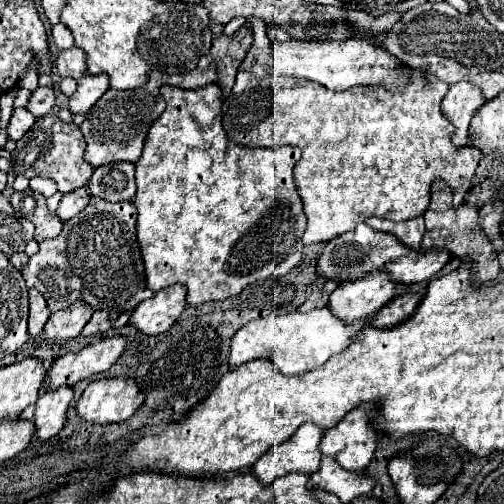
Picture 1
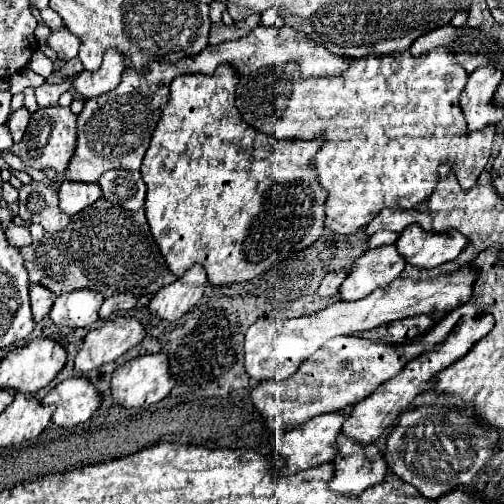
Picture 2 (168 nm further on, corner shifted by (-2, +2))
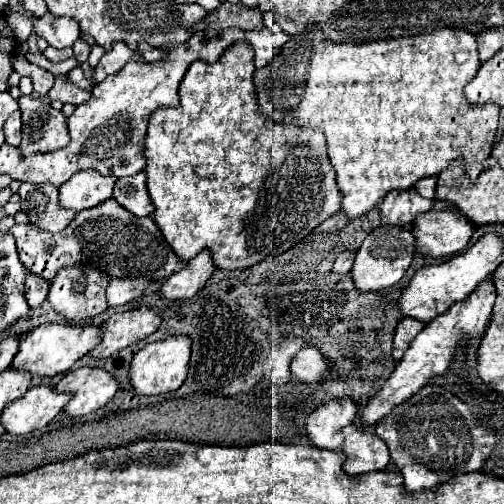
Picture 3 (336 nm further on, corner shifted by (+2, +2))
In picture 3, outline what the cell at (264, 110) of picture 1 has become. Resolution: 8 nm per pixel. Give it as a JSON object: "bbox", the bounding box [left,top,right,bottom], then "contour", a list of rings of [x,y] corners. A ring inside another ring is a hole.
{"bbox":[255,28,499,220],"contour":[[[309,28],[305,32],[301,32],[295,38],[289,38],[289,42],[285,42],[281,56],[277,56],[275,60],[271,60],[267,66],[263,66],[261,70],[255,72],[255,92],[257,92],[257,106],[259,112],[265,114],[267,118],[275,120],[277,124],[295,124],[299,128],[321,128],[327,136],[327,156],[329,162],[337,174],[337,186],[343,194],[341,200],[341,212],[345,212],[345,216],[349,220],[355,220],[359,216],[363,216],[365,212],[369,212],[373,206],[377,206],[387,192],[397,190],[411,190],[415,188],[415,184],[423,178],[429,176],[439,176],[447,164],[455,158],[463,158],[465,164],[469,164],[471,160],[485,160],[491,154],[493,148],[493,138],[497,132],[497,122],[499,122],[499,106],[469,106],[469,102],[465,102],[465,94],[463,88],[465,84],[477,74],[481,62],[477,58],[477,42],[475,36],[467,30],[459,30],[459,28],[441,28],[435,30],[433,34],[421,34],[421,36],[407,36],[407,38],[393,38],[393,40],[379,40],[379,42],[369,42],[369,44],[335,44],[335,42],[327,42],[323,38],[323,32],[319,28]]]}

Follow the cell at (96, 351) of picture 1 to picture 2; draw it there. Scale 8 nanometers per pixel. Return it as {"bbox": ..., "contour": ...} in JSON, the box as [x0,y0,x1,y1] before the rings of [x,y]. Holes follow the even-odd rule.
{"bbox":[75,316,145,374],"contour":[[[117,316],[85,336],[83,346],[75,358],[75,370],[79,374],[87,374],[105,362],[113,362],[137,346],[143,338],[145,332],[139,320]]]}

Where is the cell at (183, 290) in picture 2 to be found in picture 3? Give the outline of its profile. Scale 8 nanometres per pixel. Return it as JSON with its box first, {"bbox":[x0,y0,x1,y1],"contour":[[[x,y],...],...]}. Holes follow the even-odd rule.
{"bbox":[159,250,213,300],"contour":[[[207,250],[199,252],[193,260],[189,260],[185,264],[185,268],[177,274],[173,274],[171,278],[165,280],[165,284],[159,290],[159,296],[163,300],[191,300],[209,280],[209,276],[213,274],[213,262]]]}

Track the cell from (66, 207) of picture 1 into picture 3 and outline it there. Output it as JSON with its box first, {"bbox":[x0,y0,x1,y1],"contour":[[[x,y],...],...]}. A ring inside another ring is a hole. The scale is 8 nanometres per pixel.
{"bbox":[59,170,115,212],"contour":[[[93,170],[77,172],[59,188],[59,204],[75,212],[93,208],[103,200],[111,198],[113,184],[115,178],[101,176]]]}

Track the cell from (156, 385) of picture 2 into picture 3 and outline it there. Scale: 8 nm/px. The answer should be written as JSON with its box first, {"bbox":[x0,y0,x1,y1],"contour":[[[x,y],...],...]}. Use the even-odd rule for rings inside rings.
{"bbox":[129,336,189,396],"contour":[[[169,336],[167,340],[145,344],[131,360],[129,368],[129,384],[141,396],[157,396],[177,390],[185,382],[189,366],[189,338],[185,336]]]}

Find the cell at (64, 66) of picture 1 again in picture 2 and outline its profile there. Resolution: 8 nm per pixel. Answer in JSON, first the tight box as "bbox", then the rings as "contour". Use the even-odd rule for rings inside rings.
{"bbox":[47,26,81,60],"contour":[[[65,26],[63,28],[59,28],[59,30],[53,30],[49,36],[47,36],[47,44],[59,54],[59,58],[61,60],[71,60],[71,58],[75,58],[77,56],[77,52],[79,52],[79,46],[81,46],[81,42],[79,42],[79,38],[75,36],[75,34],[71,34]]]}

